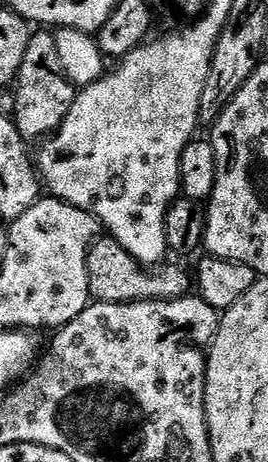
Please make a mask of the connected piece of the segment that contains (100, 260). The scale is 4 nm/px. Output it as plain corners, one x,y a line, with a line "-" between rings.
112,236
96,239
90,247
88,270
90,295
100,302
147,302
165,301
186,297
193,286
192,275
177,266
169,266
157,273
143,270
136,255
130,253
120,241

